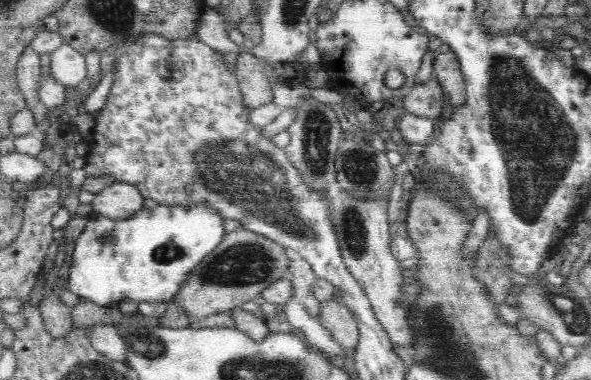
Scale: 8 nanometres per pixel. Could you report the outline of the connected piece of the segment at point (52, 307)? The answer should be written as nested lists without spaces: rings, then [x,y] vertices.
[[[46,284],[44,292],[45,297],[39,305],[43,323],[53,338],[60,338],[71,329],[71,308],[61,303],[53,290],[47,289]]]

